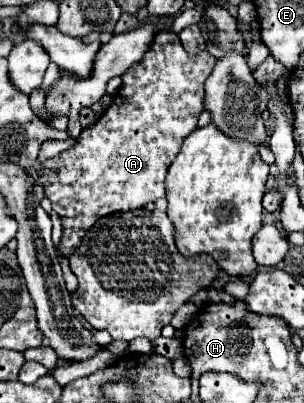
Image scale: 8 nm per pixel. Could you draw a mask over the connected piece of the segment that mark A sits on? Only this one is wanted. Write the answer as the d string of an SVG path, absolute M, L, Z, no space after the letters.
M173 30L157 32L145 56L121 76L123 86L115 94L105 114L93 126L89 126L89 130L85 128L79 134L75 146L41 164L43 174L37 178L37 184L43 186L45 196L51 200L53 210L63 222L63 238L57 244L57 252L61 256L69 258L81 246L85 230L89 230L99 218L143 208L147 202L155 202L157 198L165 196L167 168L177 156L183 140L197 128L197 118L203 112L203 84L213 72L213 66L215 58L207 50L197 56L189 56Z

